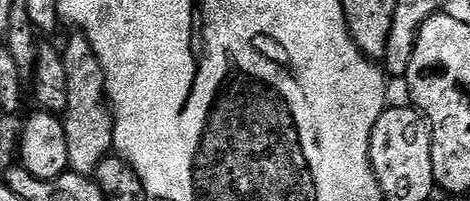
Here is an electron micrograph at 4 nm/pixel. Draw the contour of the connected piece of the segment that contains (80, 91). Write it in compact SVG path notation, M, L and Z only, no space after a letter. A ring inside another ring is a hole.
M81 34L67 42L61 49L64 70L68 74L68 106L64 113L66 141L68 142L69 171L93 177L96 166L114 147L114 117L106 99L106 79L100 58L92 50L88 38Z

